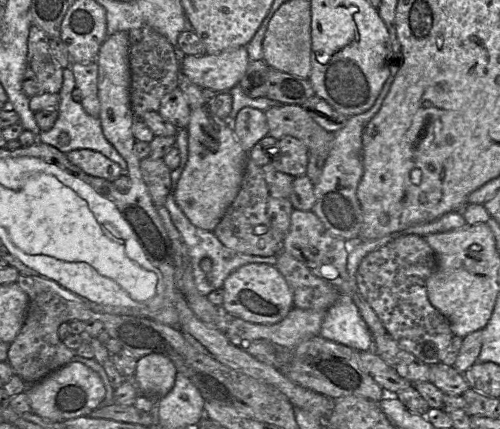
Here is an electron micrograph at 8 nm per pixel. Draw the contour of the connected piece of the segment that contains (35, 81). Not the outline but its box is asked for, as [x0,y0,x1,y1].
[22,26,63,98]

